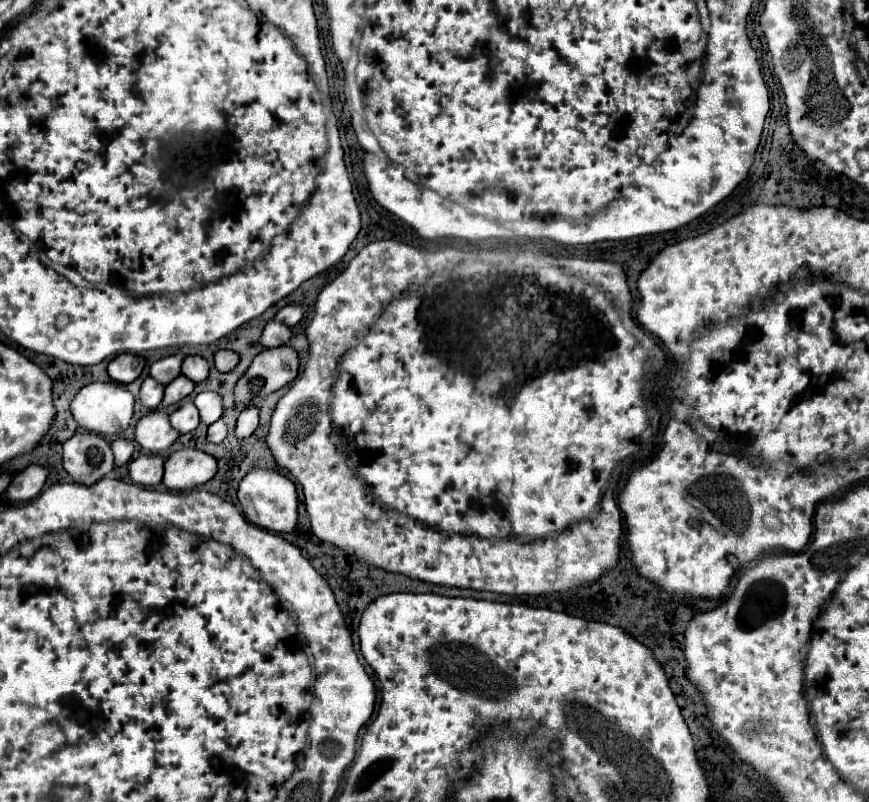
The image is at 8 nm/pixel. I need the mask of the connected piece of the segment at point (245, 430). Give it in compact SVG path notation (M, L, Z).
M247 406L247 408L241 412L239 420L237 420L237 428L235 428L237 438L247 438L247 436L251 436L253 430L257 428L257 424L259 424L259 408L257 408L257 406Z

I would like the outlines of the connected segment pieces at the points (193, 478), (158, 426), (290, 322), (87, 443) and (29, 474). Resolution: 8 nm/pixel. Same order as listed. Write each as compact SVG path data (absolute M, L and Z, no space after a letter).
M183 448L165 460L163 484L169 490L191 490L211 480L217 472L217 460L201 450Z
M151 412L137 422L135 440L145 450L151 450L151 452L167 450L177 438L179 438L179 432L171 426L169 416L165 412Z
M291 304L291 306L285 306L285 308L281 308L281 310L277 312L275 320L283 322L283 324L287 324L287 326L295 326L297 322L301 322L301 320L303 320L303 316L305 316L305 310L303 310L301 306L295 306L295 304Z
M77 432L63 444L63 466L83 486L95 484L115 466L109 442L95 432Z
M39 464L27 466L25 470L21 470L13 476L13 480L7 488L7 496L15 502L29 502L31 498L35 498L41 492L41 488L47 480L47 474L49 474L49 470L45 466L39 466Z

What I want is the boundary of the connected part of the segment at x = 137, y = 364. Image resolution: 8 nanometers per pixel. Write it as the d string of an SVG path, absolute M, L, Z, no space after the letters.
M119 354L115 356L109 366L107 366L107 372L111 376L111 380L115 382L121 382L121 384L129 384L133 382L141 370L145 366L145 358L143 356L135 356L135 354Z

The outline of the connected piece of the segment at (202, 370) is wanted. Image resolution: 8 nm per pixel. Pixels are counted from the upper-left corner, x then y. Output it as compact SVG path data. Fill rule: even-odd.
M187 356L181 366L181 374L191 378L193 382L203 382L209 374L209 364L203 356Z

